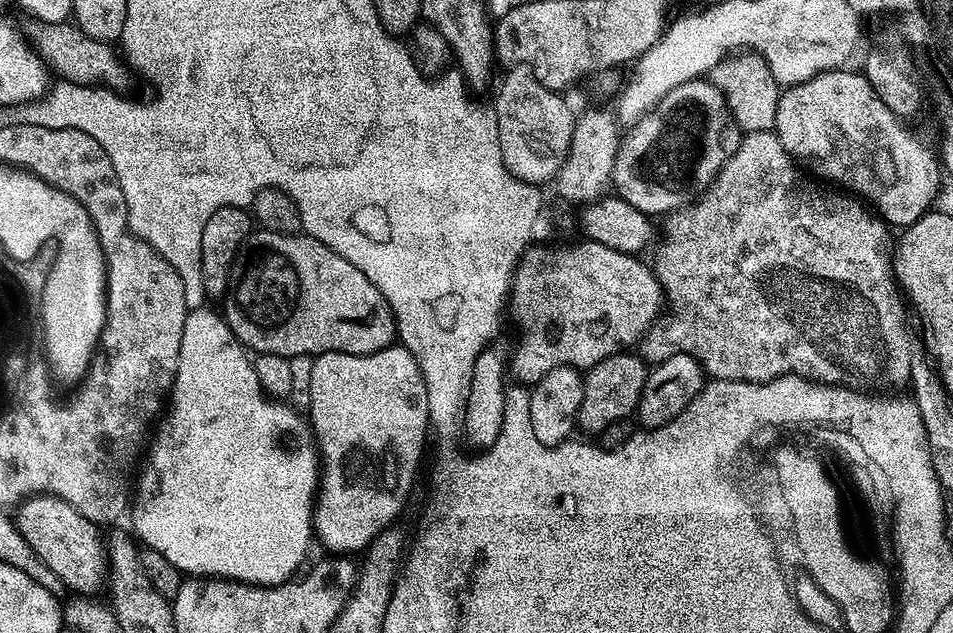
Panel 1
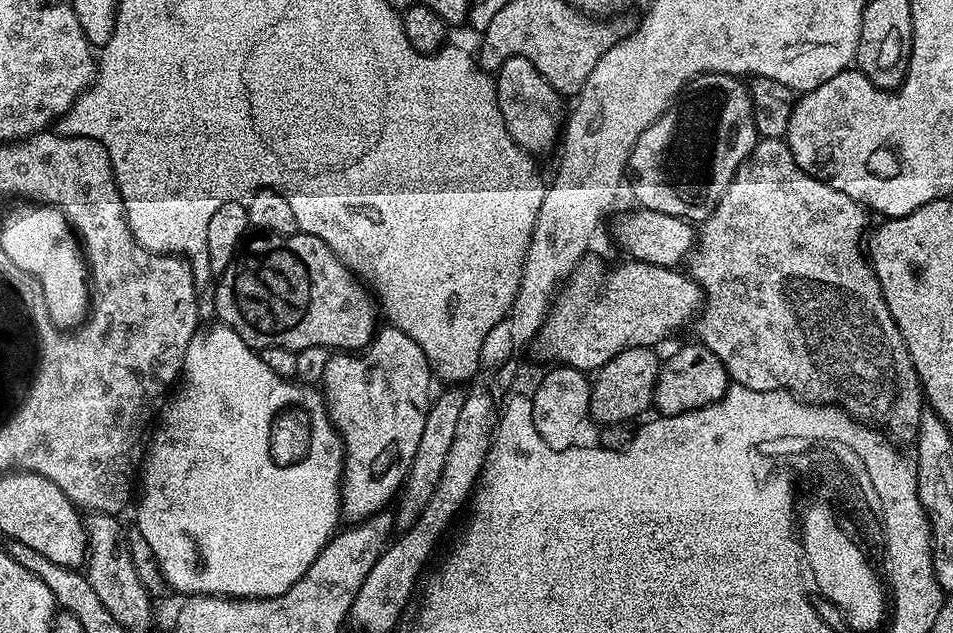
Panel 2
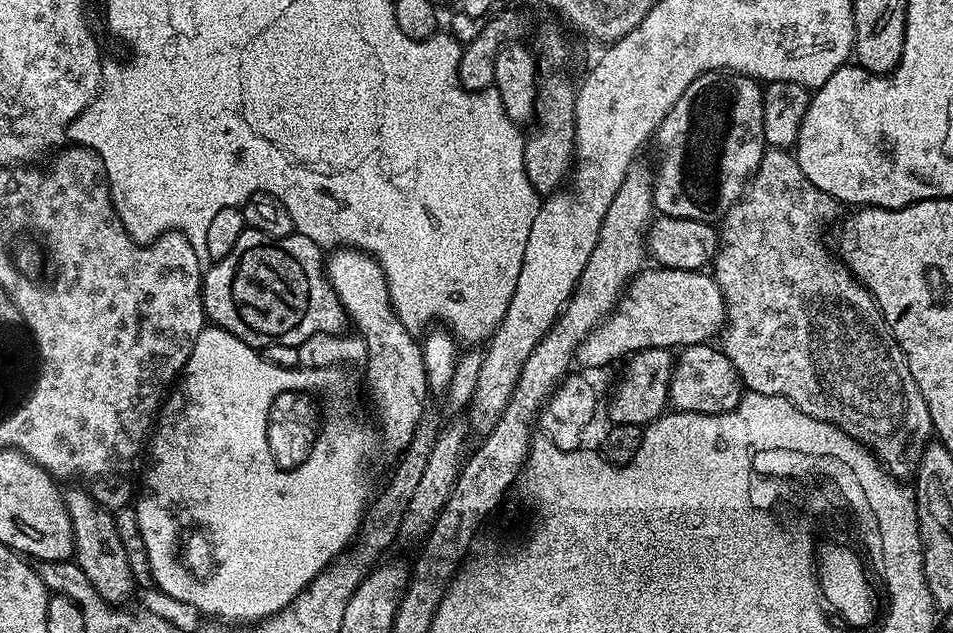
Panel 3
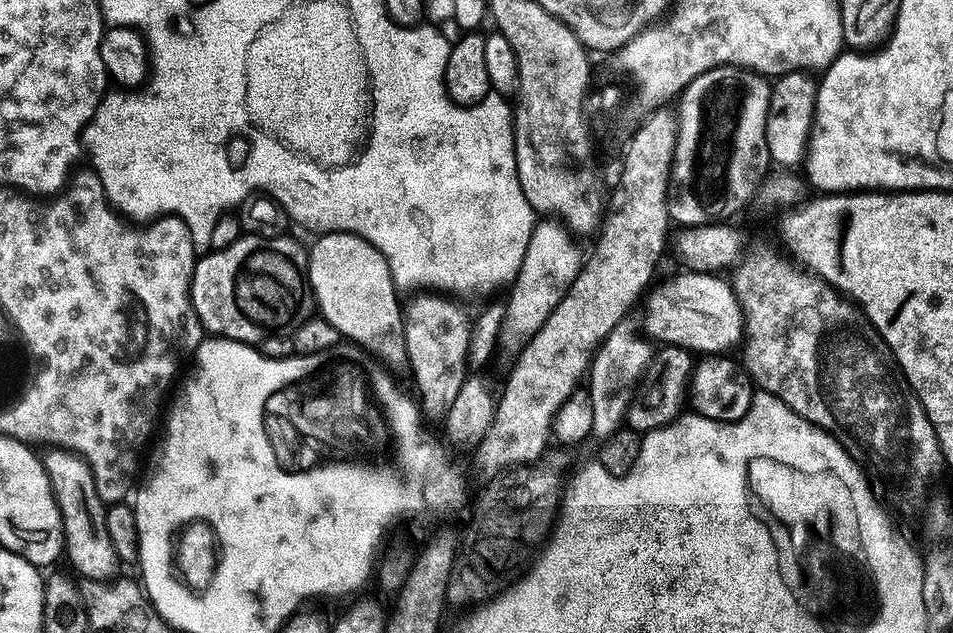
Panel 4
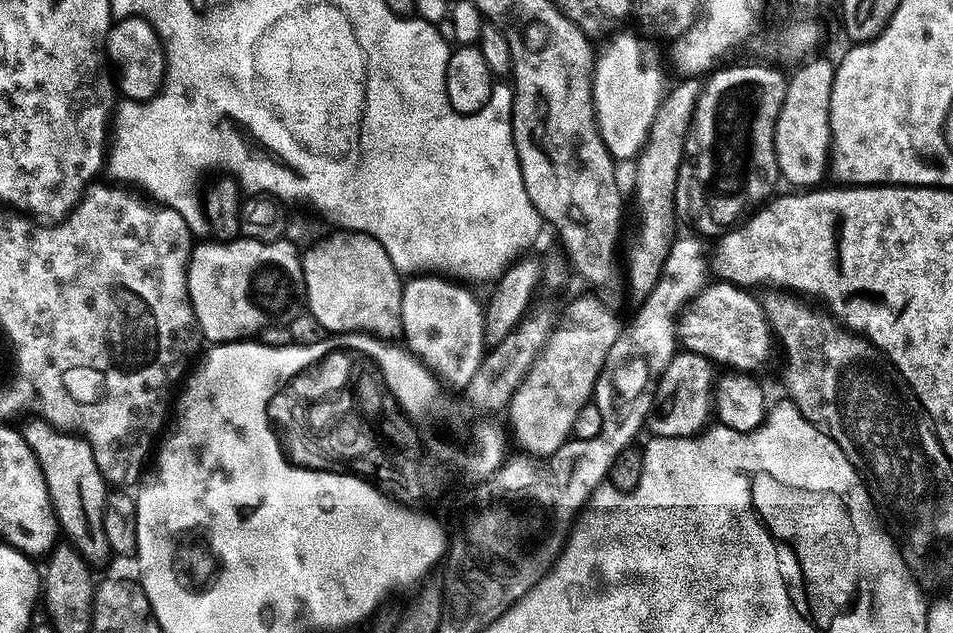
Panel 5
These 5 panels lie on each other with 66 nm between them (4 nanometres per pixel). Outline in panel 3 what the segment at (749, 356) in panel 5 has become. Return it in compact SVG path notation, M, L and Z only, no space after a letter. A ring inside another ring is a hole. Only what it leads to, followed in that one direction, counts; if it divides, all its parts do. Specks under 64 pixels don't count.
M648 266L632 279L632 283L620 297L616 311L610 313L592 334L581 342L580 349L576 351L576 360L584 363L588 368L604 368L620 357L623 359L627 354L641 352L647 348L683 350L689 348L691 344L709 343L713 339L711 336L719 337L725 323L722 290L707 271L687 272Z

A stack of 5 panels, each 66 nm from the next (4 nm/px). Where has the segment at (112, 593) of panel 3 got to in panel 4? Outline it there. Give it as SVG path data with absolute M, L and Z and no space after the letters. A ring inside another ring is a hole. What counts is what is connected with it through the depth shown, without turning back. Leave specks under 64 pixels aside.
M52 450L49 453L49 456L43 457L44 469L50 478L58 510L62 514L66 560L68 556L69 562L81 572L79 575L85 580L111 582L117 579L119 572L116 571L122 568L122 562L118 554L114 554L114 542L110 542L110 534L106 534L103 519L92 513L96 507L101 507L102 501L96 493L96 483L90 466L83 456L78 456L75 452Z

